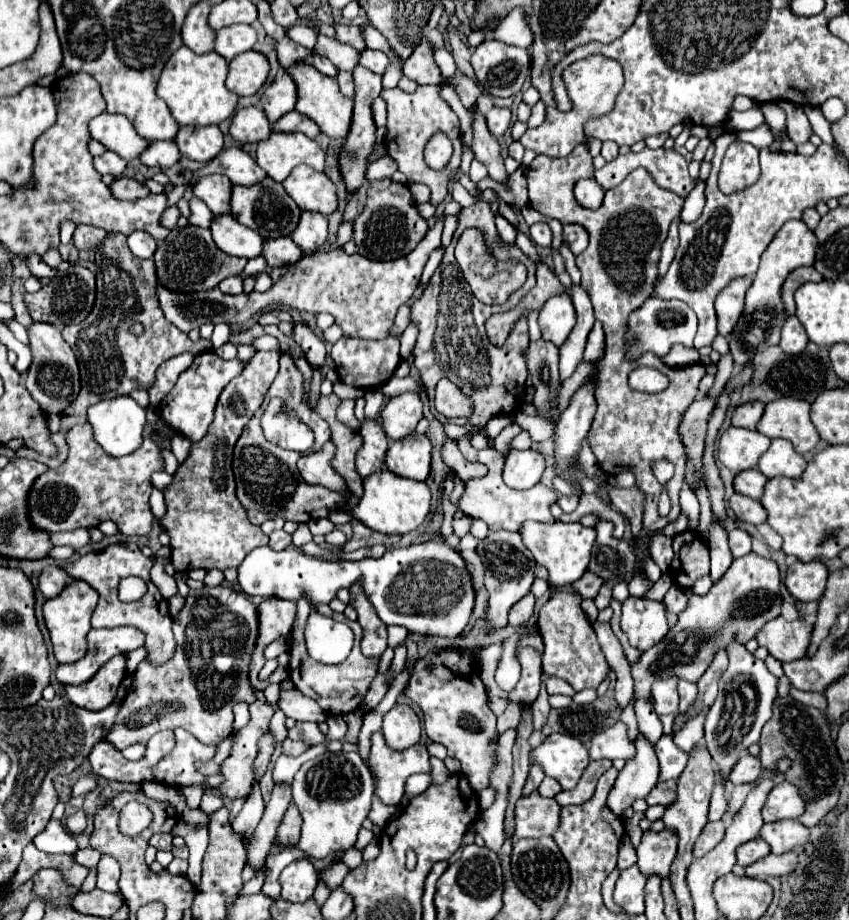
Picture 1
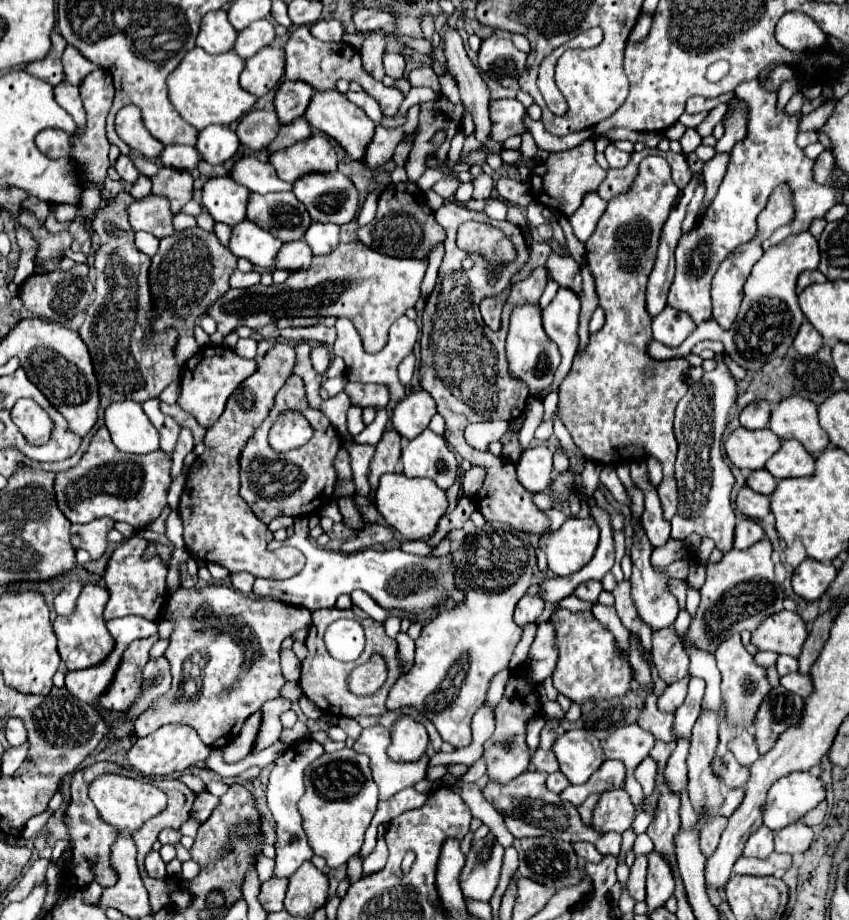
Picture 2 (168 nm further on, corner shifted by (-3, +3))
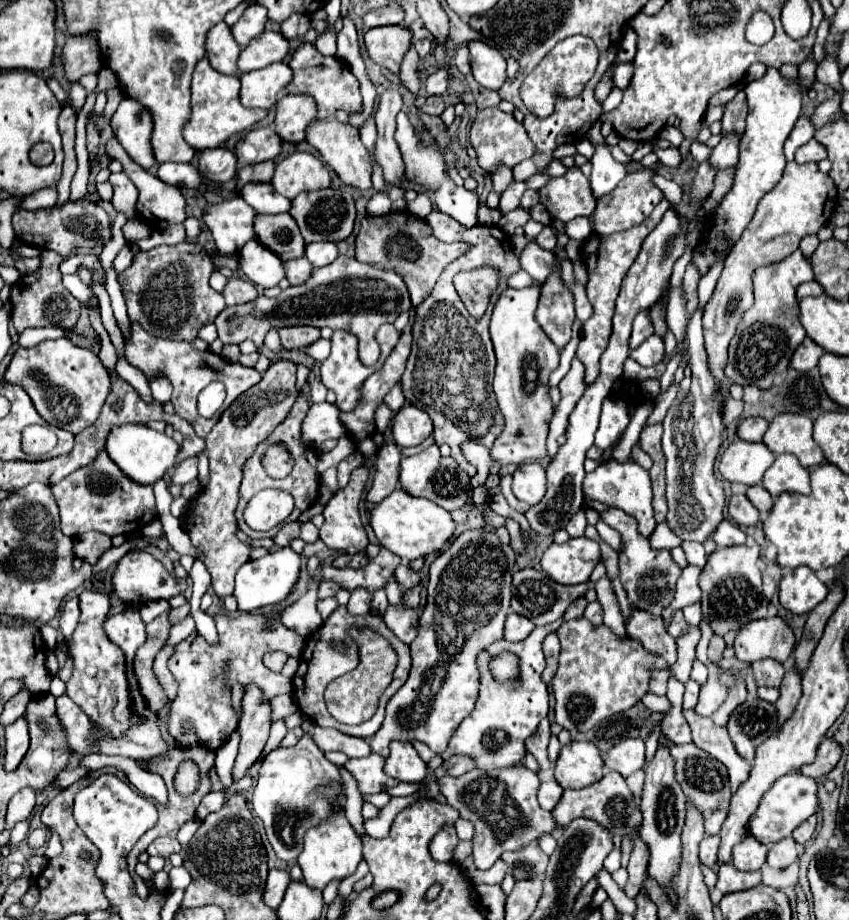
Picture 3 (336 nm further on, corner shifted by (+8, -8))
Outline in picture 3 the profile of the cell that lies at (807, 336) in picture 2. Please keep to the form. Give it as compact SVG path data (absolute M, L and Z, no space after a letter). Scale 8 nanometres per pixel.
M806 337L792 355L792 367L796 371L806 373L818 365L818 359L822 353L824 353L824 349L820 345L816 345L810 337Z

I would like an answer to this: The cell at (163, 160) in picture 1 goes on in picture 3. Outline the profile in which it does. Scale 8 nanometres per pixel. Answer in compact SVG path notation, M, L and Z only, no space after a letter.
M162 163L158 165L158 177L164 183L190 189L198 189L202 183L200 171L192 163Z

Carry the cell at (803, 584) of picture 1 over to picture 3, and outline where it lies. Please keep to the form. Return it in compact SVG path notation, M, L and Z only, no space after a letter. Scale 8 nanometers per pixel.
M796 567L788 571L778 585L780 603L790 613L810 613L828 593L826 585L814 575L810 567Z

